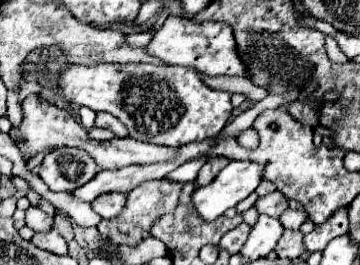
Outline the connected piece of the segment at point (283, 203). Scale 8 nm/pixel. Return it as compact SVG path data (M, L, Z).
M271 192L267 196L257 198L255 208L259 214L267 214L271 218L279 218L283 214L283 210L287 208L287 198L281 192Z

